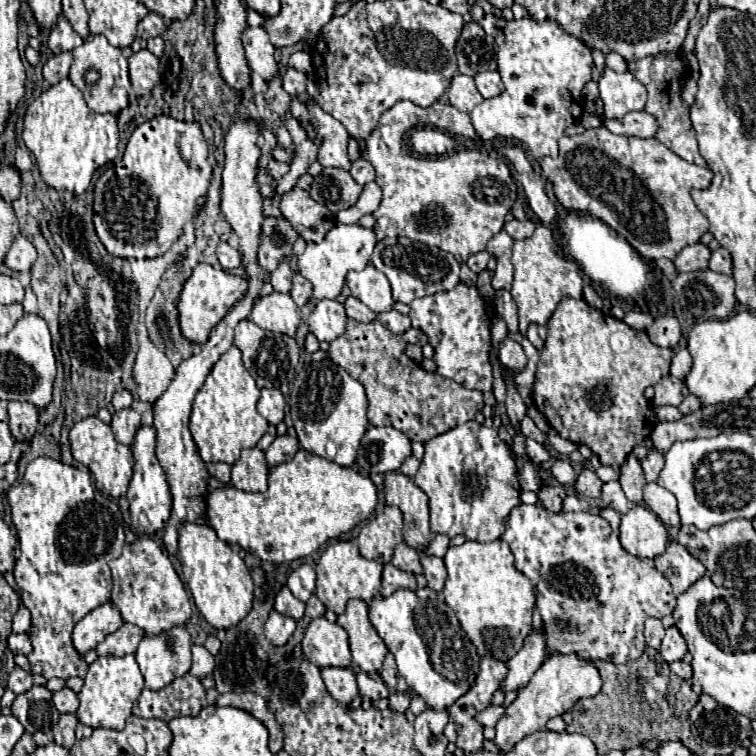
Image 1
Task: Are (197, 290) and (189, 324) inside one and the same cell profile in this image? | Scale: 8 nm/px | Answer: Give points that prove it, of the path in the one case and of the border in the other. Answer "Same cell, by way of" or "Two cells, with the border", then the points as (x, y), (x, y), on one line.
Same cell, by way of (192, 323)

